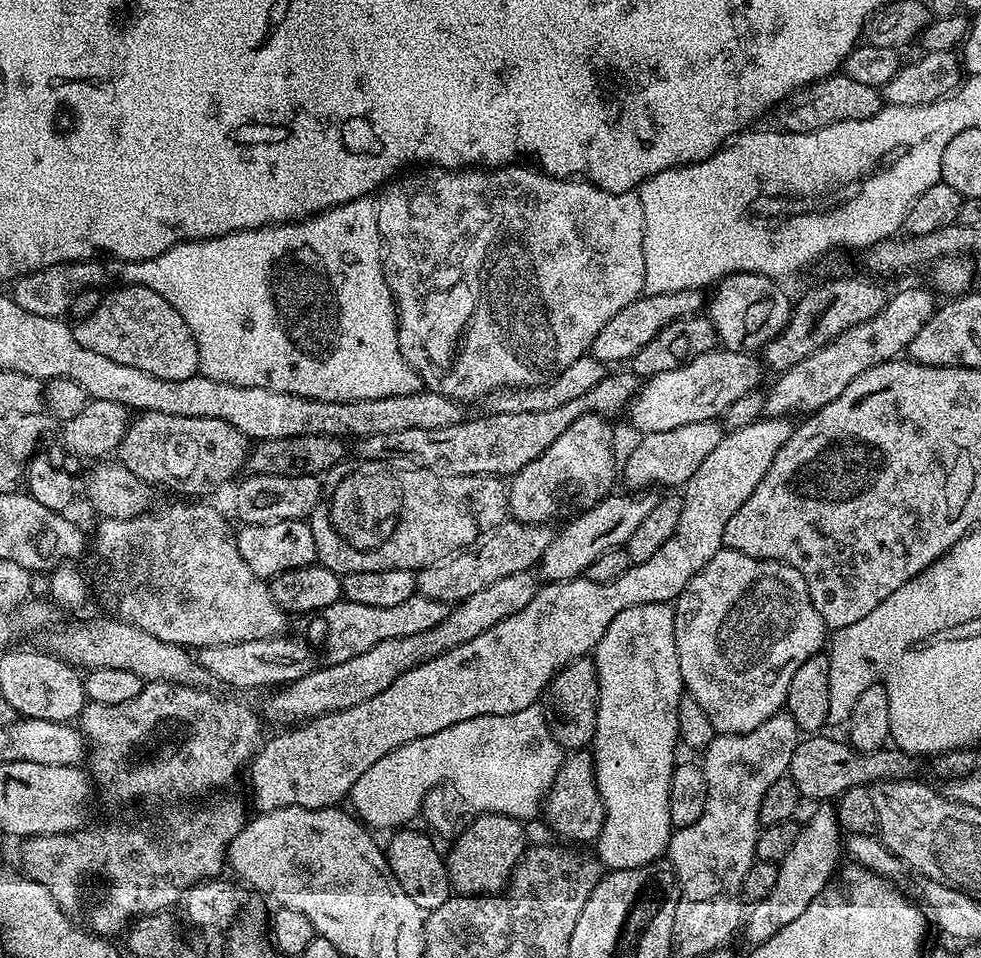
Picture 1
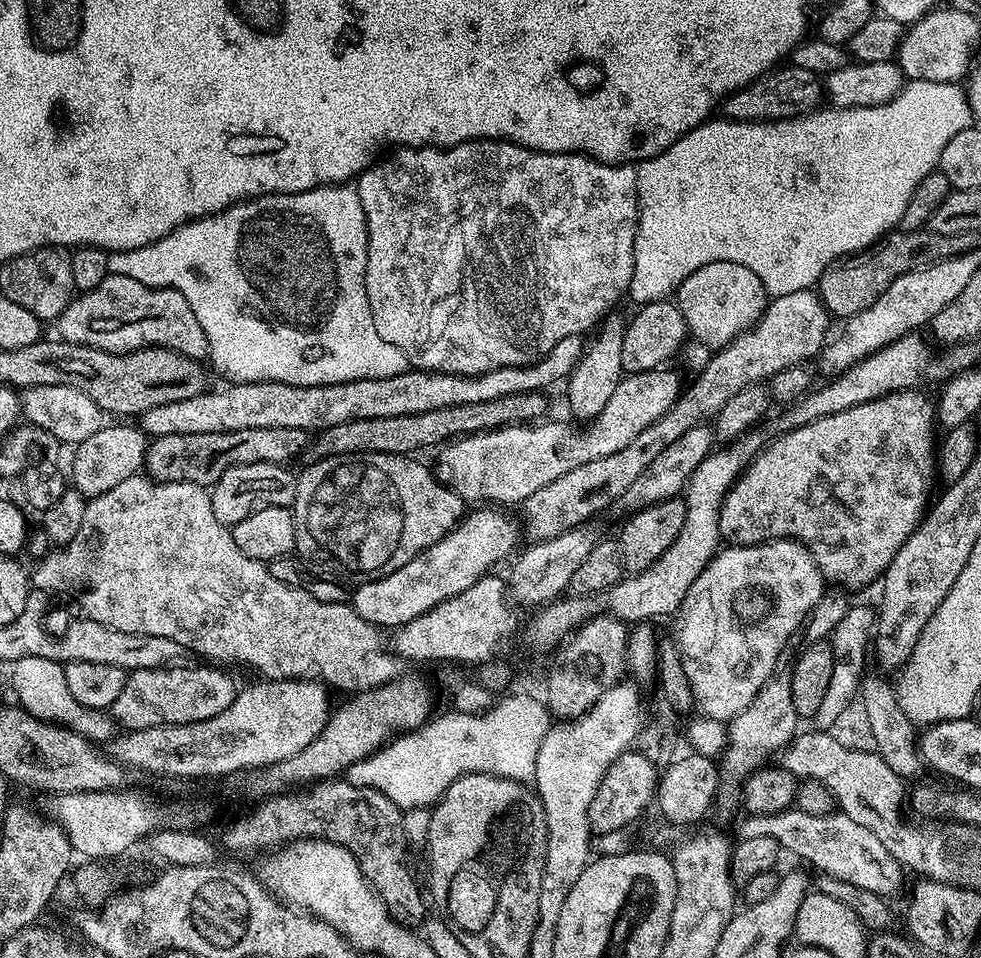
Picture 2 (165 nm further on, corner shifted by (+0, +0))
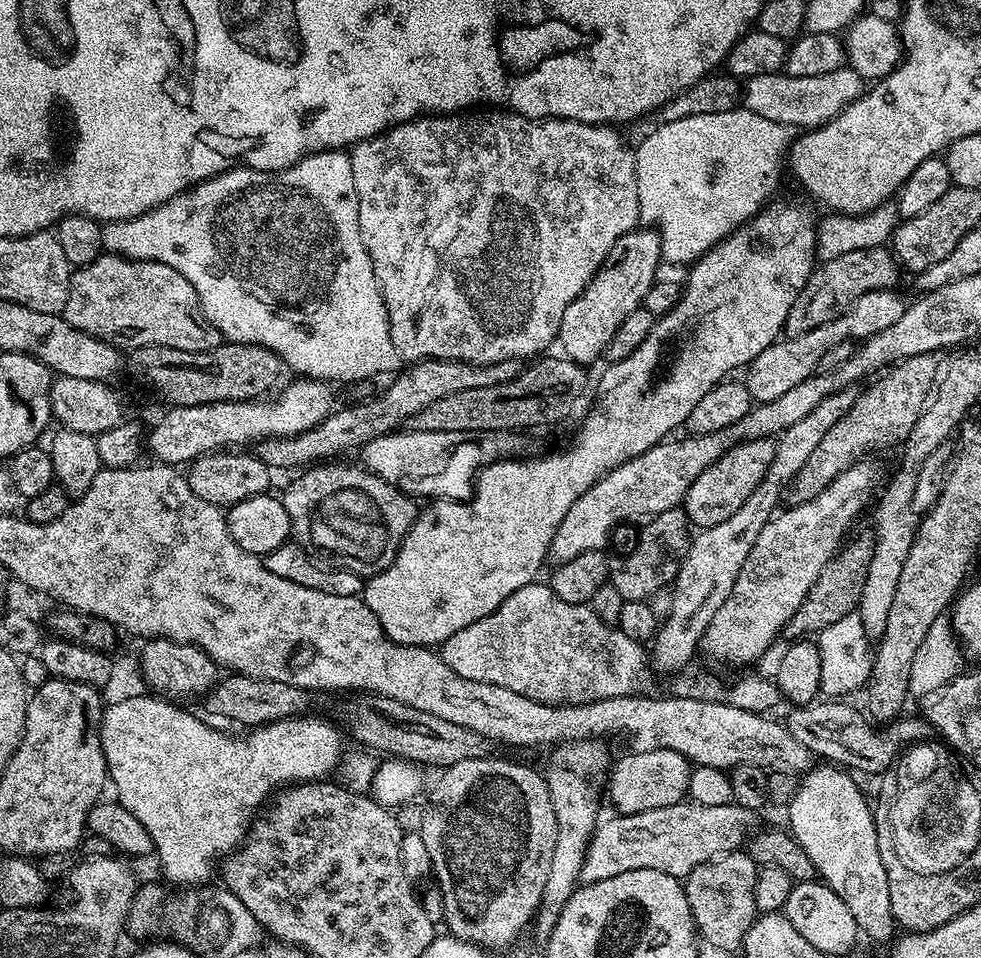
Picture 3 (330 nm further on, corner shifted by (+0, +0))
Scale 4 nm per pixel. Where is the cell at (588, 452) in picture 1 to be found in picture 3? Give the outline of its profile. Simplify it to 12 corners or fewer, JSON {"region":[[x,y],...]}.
{"region":[[660,235],[618,238],[566,306],[559,351],[603,357],[643,305],[662,264]]}

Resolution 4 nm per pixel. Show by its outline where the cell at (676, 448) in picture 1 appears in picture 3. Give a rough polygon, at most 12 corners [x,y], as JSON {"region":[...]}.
{"region":[[887,288],[834,322],[778,338],[742,380],[765,404],[816,375],[838,342],[863,342],[902,318]]}

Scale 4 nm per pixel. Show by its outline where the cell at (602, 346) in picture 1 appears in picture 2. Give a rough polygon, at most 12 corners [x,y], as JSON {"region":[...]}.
{"region":[[583,335],[477,376],[232,382],[139,416],[150,438],[426,414],[544,392]]}

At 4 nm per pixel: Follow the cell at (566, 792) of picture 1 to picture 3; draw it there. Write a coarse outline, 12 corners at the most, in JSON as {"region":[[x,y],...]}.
{"region":[[674,750],[629,751],[606,796],[622,816],[687,797],[692,768]]}

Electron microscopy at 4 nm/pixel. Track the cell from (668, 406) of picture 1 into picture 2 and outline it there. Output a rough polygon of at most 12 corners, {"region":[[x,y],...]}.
{"region":[[625,375],[583,426],[548,418],[461,436],[436,477],[468,502],[523,505],[630,446],[682,393]]}

